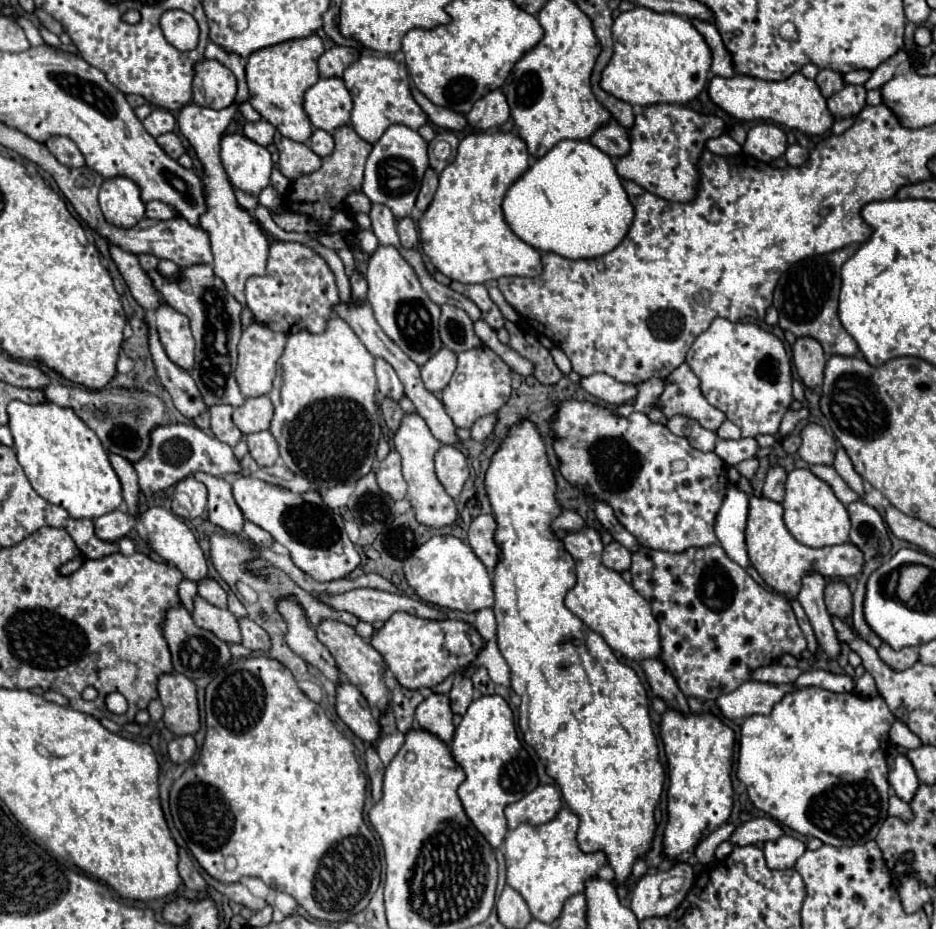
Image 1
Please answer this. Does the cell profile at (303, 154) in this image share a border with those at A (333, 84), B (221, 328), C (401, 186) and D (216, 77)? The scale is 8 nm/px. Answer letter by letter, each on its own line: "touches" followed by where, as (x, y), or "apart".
A: apart
B: apart
C: apart
D: apart

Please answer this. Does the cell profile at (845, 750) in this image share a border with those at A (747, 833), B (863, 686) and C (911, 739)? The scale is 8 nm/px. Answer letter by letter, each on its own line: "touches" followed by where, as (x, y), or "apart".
A: touches (774, 819)
B: touches (863, 696)
C: touches (888, 732)

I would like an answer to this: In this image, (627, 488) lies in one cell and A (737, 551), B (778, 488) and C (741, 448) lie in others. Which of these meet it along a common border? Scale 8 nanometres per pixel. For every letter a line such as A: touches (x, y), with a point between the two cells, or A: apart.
A: touches (716, 515)
B: apart
C: touches (721, 459)

